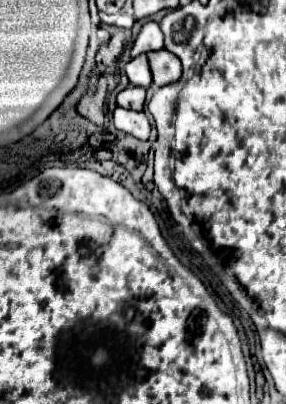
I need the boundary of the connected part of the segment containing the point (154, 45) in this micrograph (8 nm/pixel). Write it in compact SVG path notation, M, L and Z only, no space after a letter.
M148 21L140 33L138 33L138 39L134 41L134 47L132 47L132 57L138 57L142 53L148 53L148 51L158 51L164 47L164 35L160 31L160 25L154 23L154 21Z

